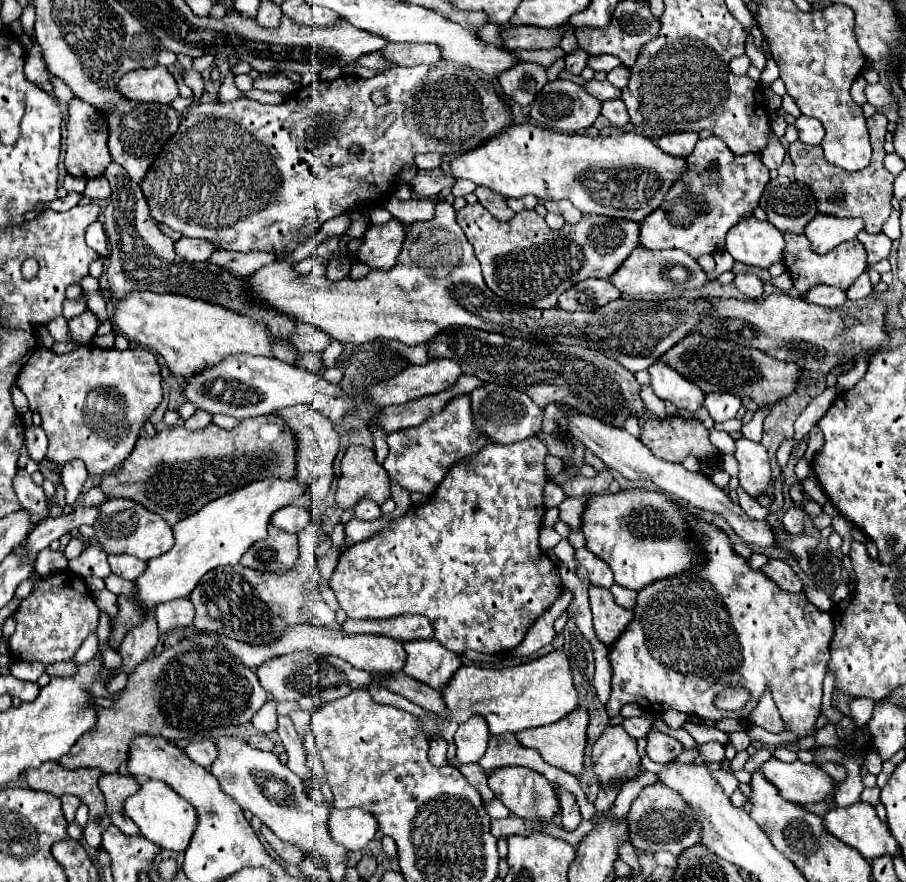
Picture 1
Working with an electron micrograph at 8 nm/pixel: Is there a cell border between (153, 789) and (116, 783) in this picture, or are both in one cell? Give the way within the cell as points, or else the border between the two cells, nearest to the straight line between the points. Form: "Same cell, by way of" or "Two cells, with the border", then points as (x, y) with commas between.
Two cells, with the border (139, 835), (138, 827), (132, 819), (129, 819), (129, 816), (125, 813), (124, 806), (125, 801), (130, 796), (136, 794), (141, 787)

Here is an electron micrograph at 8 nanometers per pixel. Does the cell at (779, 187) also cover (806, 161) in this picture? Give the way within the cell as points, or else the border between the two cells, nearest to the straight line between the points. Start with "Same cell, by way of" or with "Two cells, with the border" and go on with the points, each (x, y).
Two cells, with the border (795, 179), (797, 181), (800, 181), (802, 184), (808, 186), (808, 188), (812, 189), (812, 192), (814, 193), (816, 199), (818, 213)

